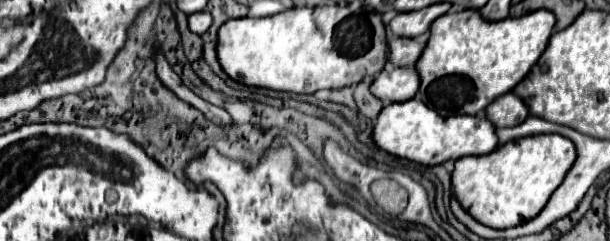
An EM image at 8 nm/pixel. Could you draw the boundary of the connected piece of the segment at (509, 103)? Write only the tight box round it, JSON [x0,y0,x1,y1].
[484,93,528,127]

